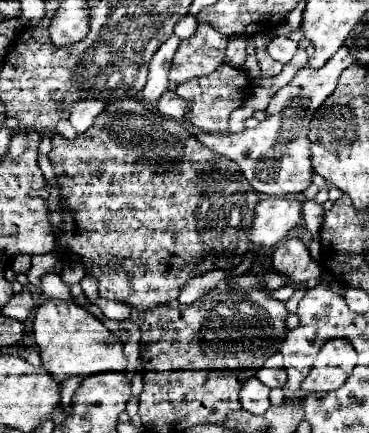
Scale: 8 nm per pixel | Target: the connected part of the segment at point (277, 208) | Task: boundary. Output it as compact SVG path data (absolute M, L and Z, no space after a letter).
M264 198L256 206L256 218L250 226L250 242L256 248L272 248L286 238L286 232L300 224L302 202L296 198Z

